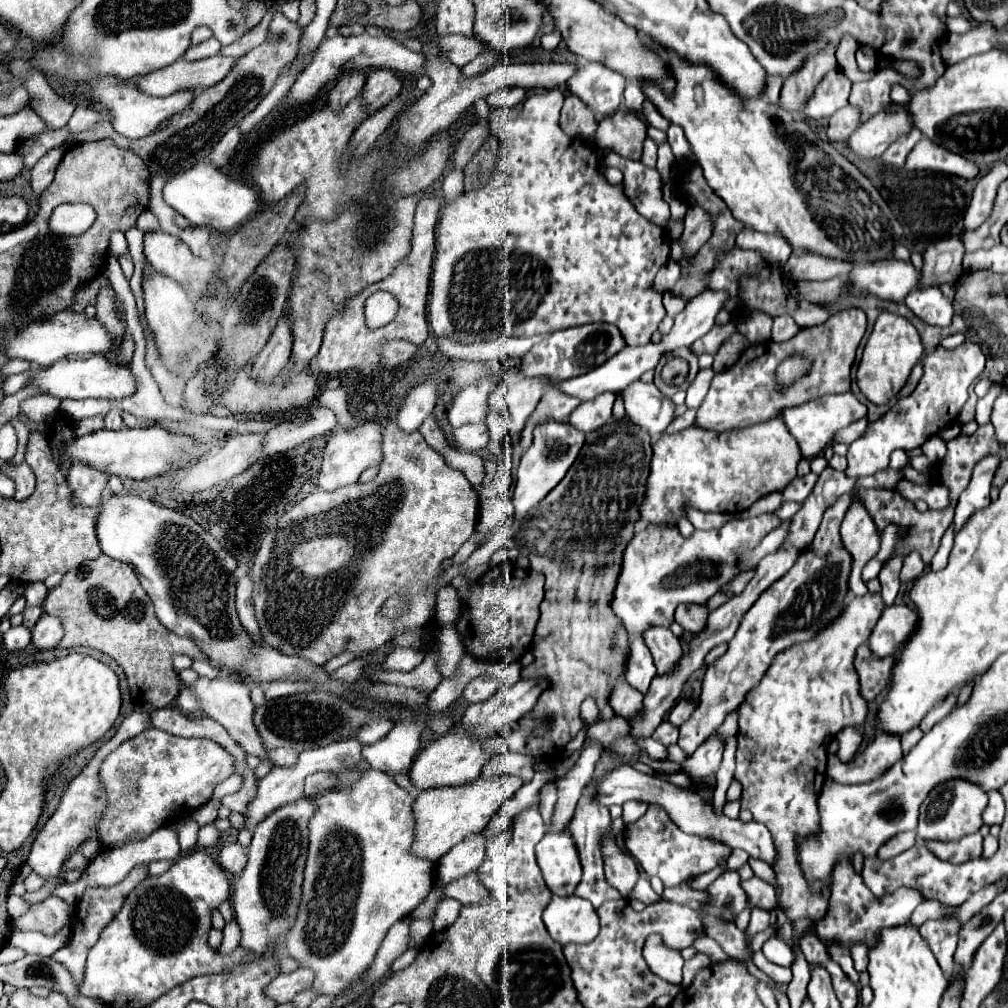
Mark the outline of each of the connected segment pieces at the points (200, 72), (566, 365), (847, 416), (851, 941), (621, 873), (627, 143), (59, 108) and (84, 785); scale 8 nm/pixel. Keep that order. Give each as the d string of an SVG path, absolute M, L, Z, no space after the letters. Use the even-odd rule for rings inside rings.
M214 55L200 61L186 61L178 59L176 63L152 71L150 75L134 77L132 81L140 85L142 91L154 97L166 97L180 89L200 89L200 87L212 87L232 71L232 63L236 63L236 57L224 57Z
M586 323L580 327L556 331L544 337L542 343L532 347L522 357L522 373L528 377L534 375L546 375L550 377L550 383L556 385L558 381L572 379L574 375L584 375L586 371L592 371L598 363L604 363L616 351L622 351L626 347L624 337L620 335L620 329L616 329L610 323Z
M852 393L822 395L820 399L814 399L810 403L802 403L800 407L788 407L782 411L782 419L784 419L788 431L796 437L802 457L808 461L822 453L822 449L832 441L832 437L838 429L848 427L850 423L858 421L864 415L866 415L866 405L860 403Z
M840 863L834 871L834 885L831 885L829 910L826 915L816 921L816 934L821 940L832 940L844 947L852 947L856 943L864 943L872 948L878 943L880 931L886 927L904 925L912 911L924 901L924 897L914 889L898 889L884 897L874 897L872 891L864 885L862 877L854 873L852 865Z
M620 819L612 821L610 825L610 833L602 835L602 843L600 843L600 851L604 855L604 873L606 873L606 881L620 891L622 897L628 897L628 893L632 891L632 887L638 881L638 867L636 861L632 859L632 855L624 853L618 843L616 837L624 831L624 823Z
M618 111L610 117L604 117L596 131L598 147L616 151L622 157L640 159L642 143L646 139L642 123L644 121L638 119L638 115L628 111Z
M12 59L10 69L14 75L24 75L24 87L28 89L30 101L32 101L30 107L50 125L50 129L64 127L74 113L76 103L58 95L48 85L44 75L40 75L40 71L32 71L32 67L28 67L28 63Z
M134 711L132 715L128 715L122 725L118 727L116 735L106 741L96 753L94 757L90 759L90 763L80 771L80 775L76 775L70 785L66 787L64 795L62 795L62 801L60 801L60 807L56 809L56 813L46 821L46 825L40 829L40 833L36 835L34 843L32 843L32 849L30 849L30 857L28 857L28 865L34 869L36 875L42 875L44 879L44 885L42 888L34 893L26 892L22 897L25 901L33 905L38 903L46 897L50 896L50 893L56 889L58 885L58 877L60 873L64 871L64 863L66 859L82 845L86 843L88 839L98 839L96 835L96 819L100 819L104 807L106 807L106 799L104 799L104 785L100 783L100 763L118 747L122 745L124 741L132 739L134 735L146 731L152 727L152 721L150 721L150 715L144 715L144 713L138 713Z

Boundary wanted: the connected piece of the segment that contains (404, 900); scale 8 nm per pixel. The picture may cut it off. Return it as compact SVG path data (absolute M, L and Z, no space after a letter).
M376 769L362 771L358 781L348 789L324 791L324 795L314 797L312 803L316 803L316 811L308 823L310 845L302 901L298 917L286 937L286 953L296 959L300 967L314 971L312 991L334 997L348 989L372 965L388 929L398 919L412 913L430 893L436 881L436 863L408 853L414 839L414 797Z

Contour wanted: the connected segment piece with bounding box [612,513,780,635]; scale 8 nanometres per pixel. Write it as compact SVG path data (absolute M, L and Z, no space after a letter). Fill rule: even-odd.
M764 513L752 519L732 519L726 521L720 529L710 531L694 531L690 537L682 537L678 527L648 527L640 529L634 539L628 543L624 551L624 563L620 571L620 579L614 591L612 609L622 619L630 635L642 635L650 625L670 627L672 615L678 603L706 603L724 583L728 583L734 575L742 573L738 569L738 561L744 559L772 529L780 525L780 519L772 513Z

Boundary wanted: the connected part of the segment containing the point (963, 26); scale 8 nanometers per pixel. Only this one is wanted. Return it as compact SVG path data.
M948 17L948 29L954 33L964 33L974 27L974 21L970 17Z

